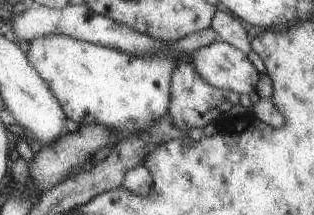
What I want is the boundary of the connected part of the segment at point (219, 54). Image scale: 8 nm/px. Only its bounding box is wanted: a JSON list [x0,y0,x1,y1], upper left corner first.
[176,40,260,95]

